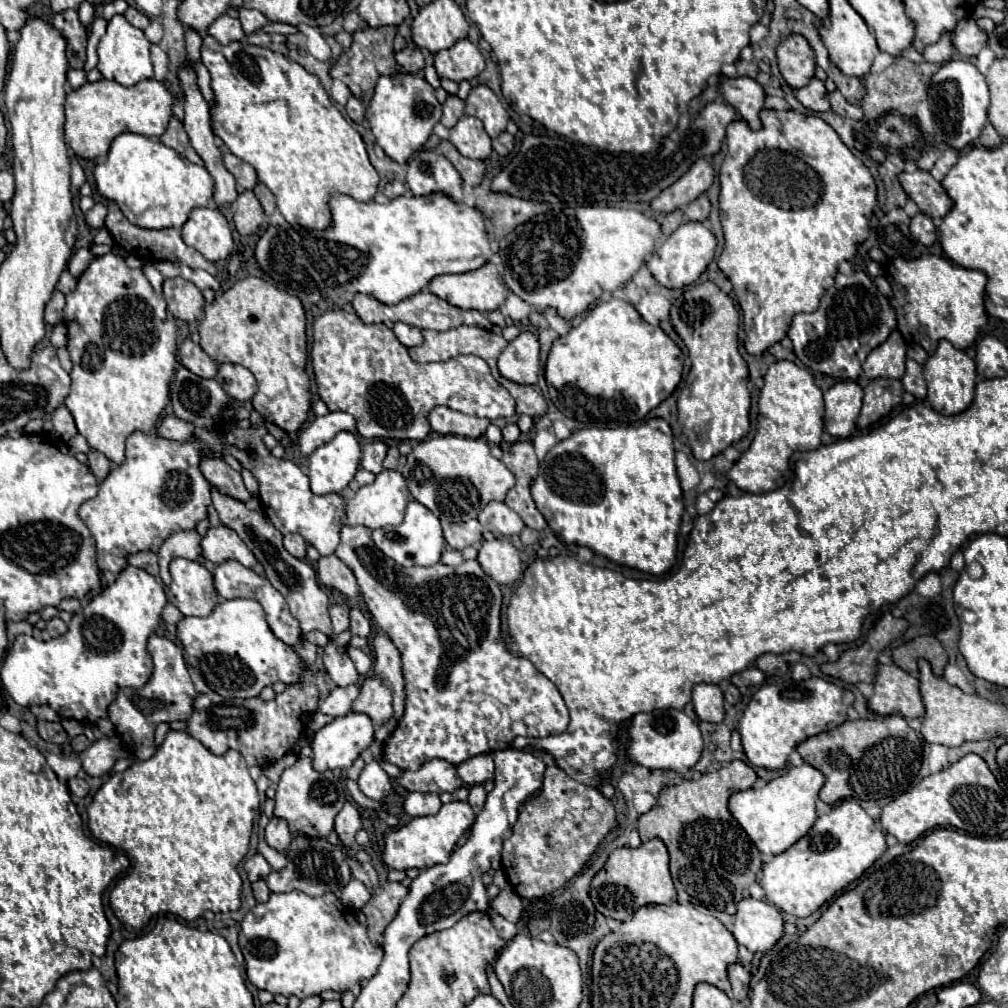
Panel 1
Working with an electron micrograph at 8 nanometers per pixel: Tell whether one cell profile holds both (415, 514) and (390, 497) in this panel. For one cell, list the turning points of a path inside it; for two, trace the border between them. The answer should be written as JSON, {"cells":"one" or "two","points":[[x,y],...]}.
{"cells":"two","points":[[371,530],[379,529],[380,527],[386,527],[386,525],[402,524],[402,521],[405,517],[407,504],[409,503],[409,500],[412,499]]}

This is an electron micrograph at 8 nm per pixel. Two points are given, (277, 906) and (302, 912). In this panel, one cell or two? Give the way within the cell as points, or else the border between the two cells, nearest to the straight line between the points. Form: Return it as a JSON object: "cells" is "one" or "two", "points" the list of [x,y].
{"cells":"one","points":[[292,902]]}

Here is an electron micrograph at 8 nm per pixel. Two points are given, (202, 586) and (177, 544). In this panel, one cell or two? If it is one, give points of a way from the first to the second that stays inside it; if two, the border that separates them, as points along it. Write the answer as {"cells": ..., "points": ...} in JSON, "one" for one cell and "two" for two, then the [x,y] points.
{"cells":"two","points":[[167,590],[172,582],[171,573],[169,572],[169,566],[174,559],[184,558],[189,560],[200,560]]}

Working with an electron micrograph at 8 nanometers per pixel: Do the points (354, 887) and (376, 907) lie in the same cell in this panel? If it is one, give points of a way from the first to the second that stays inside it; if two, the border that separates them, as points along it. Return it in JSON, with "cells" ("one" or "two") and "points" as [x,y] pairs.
{"cells":"two","points":[[360,910],[370,900],[371,895]]}

